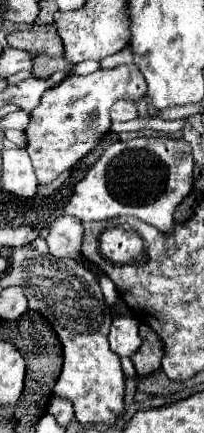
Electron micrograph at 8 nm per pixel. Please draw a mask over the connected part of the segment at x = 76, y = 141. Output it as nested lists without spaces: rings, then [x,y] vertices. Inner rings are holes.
[[[135,64],[117,66],[113,70],[101,68],[89,76],[71,76],[55,88],[45,90],[41,104],[31,112],[31,122],[25,130],[27,152],[37,180],[41,184],[55,180],[61,172],[69,170],[79,158],[97,146],[97,142],[109,131],[109,108],[115,100],[137,102],[145,94],[147,82]]]

